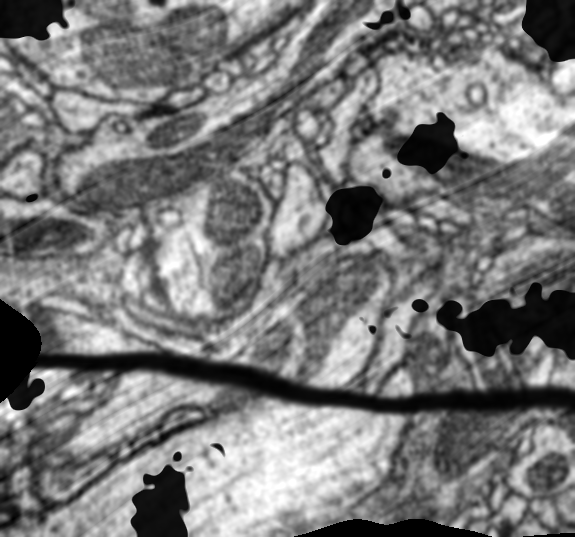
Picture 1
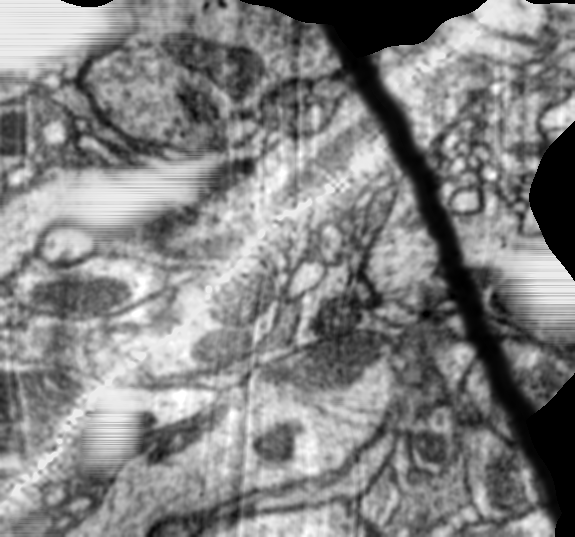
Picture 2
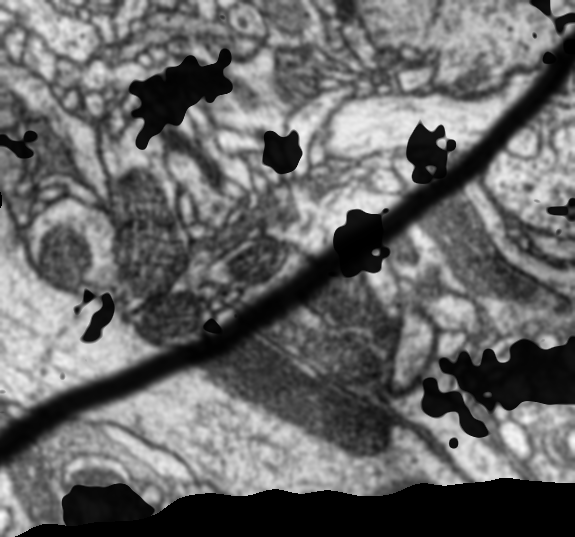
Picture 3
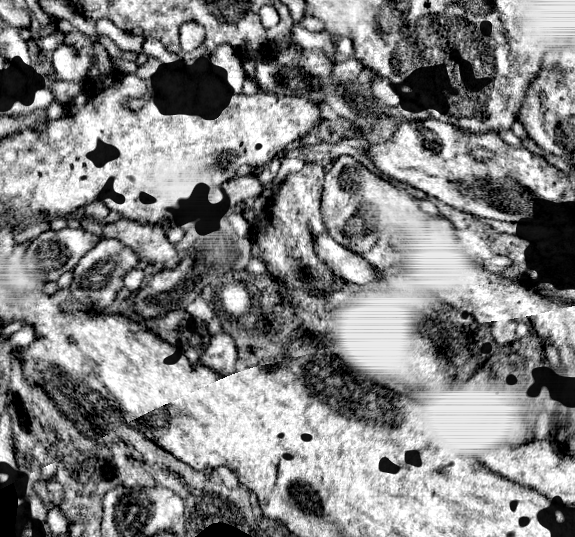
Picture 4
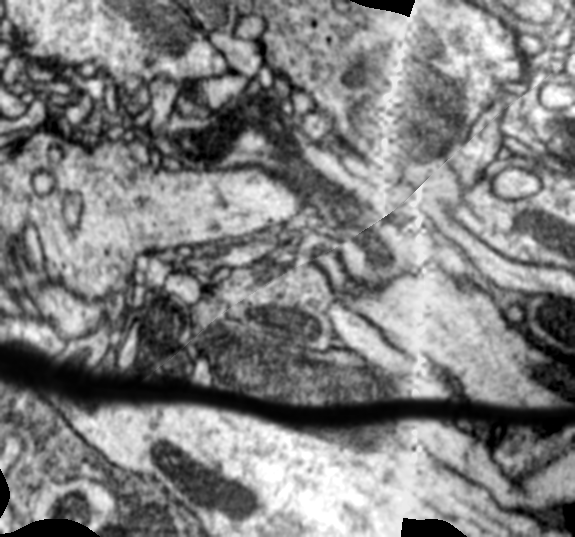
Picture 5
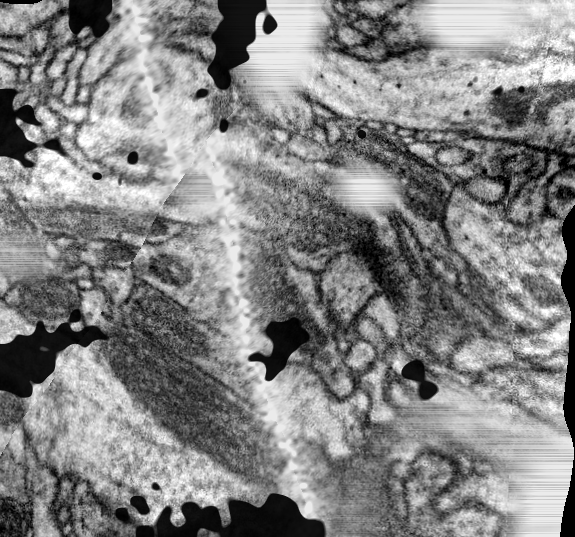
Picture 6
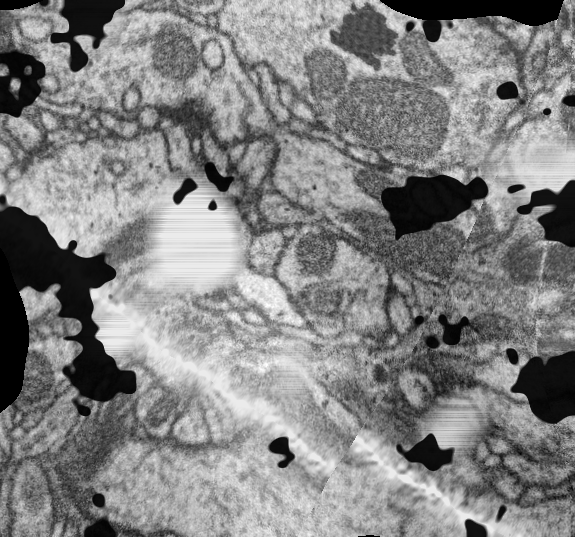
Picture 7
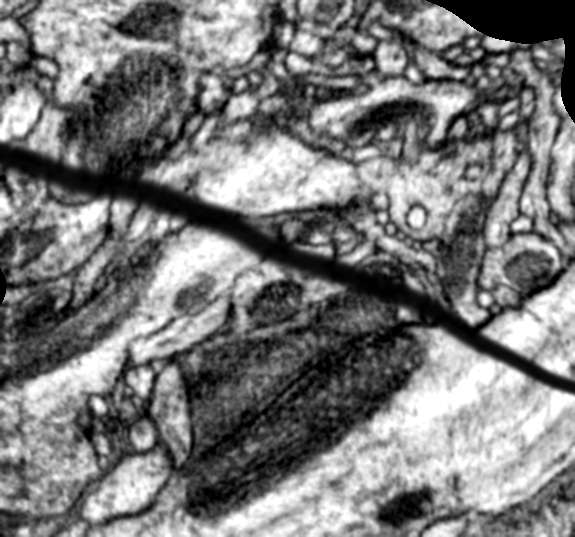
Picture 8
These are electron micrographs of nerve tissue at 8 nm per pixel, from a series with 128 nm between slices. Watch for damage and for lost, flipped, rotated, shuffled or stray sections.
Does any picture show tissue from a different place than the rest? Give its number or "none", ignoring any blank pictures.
none

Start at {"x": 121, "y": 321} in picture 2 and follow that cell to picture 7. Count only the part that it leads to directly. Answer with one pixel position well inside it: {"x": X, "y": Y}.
{"x": 401, "y": 285}

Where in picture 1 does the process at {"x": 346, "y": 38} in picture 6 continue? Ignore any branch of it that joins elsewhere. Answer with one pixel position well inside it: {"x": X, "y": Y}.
{"x": 304, "y": 120}

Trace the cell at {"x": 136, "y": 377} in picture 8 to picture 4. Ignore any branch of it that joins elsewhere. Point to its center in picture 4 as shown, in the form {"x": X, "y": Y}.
{"x": 504, "y": 327}

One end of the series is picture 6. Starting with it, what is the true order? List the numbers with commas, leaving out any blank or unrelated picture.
6, 3, 8, 5, 4, 7, 1, 2

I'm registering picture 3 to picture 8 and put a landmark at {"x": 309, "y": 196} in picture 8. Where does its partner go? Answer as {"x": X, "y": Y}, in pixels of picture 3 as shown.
{"x": 316, "y": 161}

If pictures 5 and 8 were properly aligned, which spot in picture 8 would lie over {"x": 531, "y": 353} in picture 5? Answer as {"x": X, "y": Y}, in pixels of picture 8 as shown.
{"x": 62, "y": 338}

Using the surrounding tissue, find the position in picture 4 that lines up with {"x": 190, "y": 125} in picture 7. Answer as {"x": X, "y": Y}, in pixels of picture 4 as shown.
{"x": 245, "y": 76}

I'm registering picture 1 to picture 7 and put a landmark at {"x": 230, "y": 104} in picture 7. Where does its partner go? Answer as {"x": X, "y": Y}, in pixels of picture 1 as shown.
{"x": 312, "y": 49}

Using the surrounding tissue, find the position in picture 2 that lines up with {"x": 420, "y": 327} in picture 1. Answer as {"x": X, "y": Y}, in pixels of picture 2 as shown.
{"x": 410, "y": 411}

